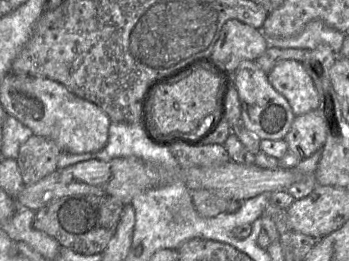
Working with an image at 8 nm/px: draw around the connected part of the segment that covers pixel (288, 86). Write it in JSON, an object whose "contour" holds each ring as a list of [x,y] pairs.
{"contour":[[[295,60],[279,62],[267,78],[273,88],[286,98],[295,116],[318,109],[318,92],[302,63]]]}

